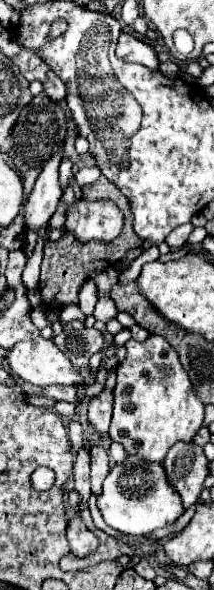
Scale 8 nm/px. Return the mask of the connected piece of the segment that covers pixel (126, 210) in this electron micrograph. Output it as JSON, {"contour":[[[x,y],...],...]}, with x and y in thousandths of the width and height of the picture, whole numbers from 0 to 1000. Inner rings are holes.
{"contour":[[[486,297],[383,320],[393,334],[402,337],[514,337],[533,341],[570,361],[579,361],[579,388],[570,395],[523,408],[523,412],[364,412],[346,408],[336,415],[318,412],[243,412],[224,408],[215,419],[206,419],[206,439],[196,439],[196,463],[187,463],[187,497],[196,497],[196,507],[224,520],[280,527],[290,520],[327,517],[327,514],[364,514],[364,493],[383,486],[383,480],[421,469],[421,463],[439,463],[449,456],[505,456],[523,449],[542,449],[551,442],[570,442],[570,436],[589,436],[589,429],[607,422],[645,422],[664,419],[664,405],[626,395],[617,388],[617,375],[626,375],[626,364],[607,358],[607,347],[598,347],[598,337],[551,324],[551,317],[533,317],[533,310],[514,310]]]}

